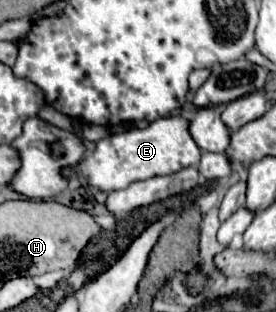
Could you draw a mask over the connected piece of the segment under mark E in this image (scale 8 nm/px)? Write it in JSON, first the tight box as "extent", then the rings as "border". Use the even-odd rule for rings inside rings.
{"extent":[61,117,201,193],"border":[[[161,117],[153,121],[147,129],[129,129],[97,141],[97,147],[91,155],[83,157],[73,167],[61,169],[61,173],[67,179],[77,177],[87,187],[111,193],[125,189],[133,181],[143,181],[157,175],[171,175],[179,169],[197,165],[199,157],[201,151],[189,135],[189,121],[183,117]]]}

